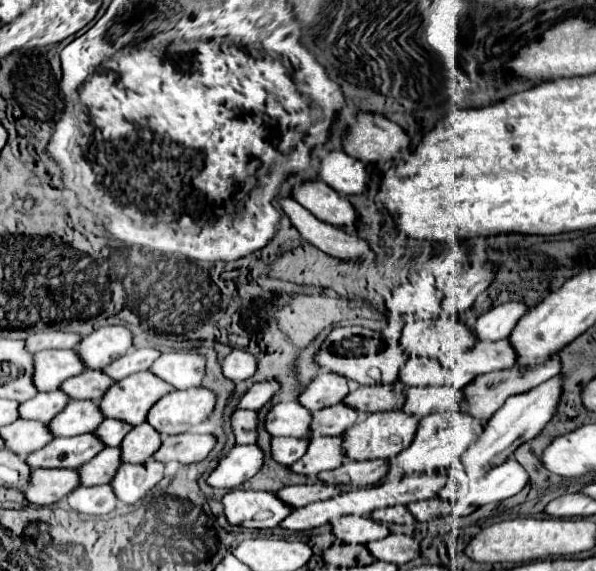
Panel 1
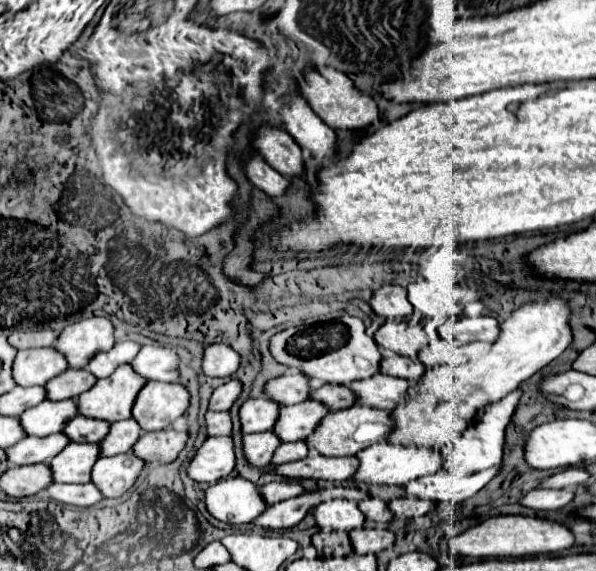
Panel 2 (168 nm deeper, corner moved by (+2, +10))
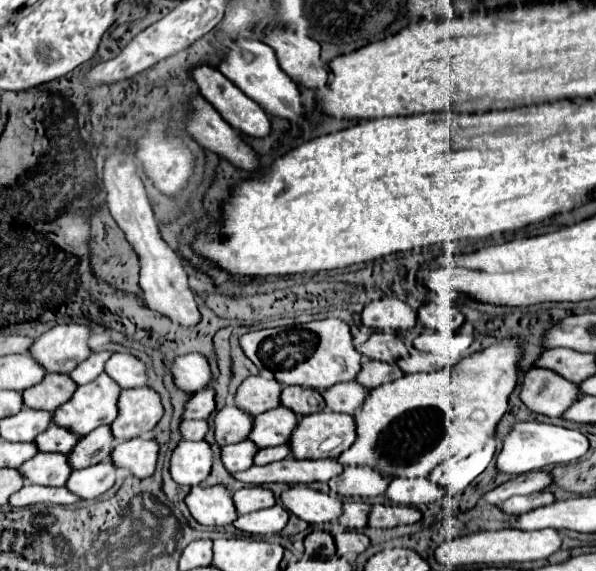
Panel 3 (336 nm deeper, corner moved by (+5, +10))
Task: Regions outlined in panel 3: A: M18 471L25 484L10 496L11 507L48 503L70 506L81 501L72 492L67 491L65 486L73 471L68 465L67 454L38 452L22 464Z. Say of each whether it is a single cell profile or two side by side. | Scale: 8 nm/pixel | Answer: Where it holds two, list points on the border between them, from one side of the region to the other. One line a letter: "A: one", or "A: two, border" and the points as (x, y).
A: two, border (25, 482), (29, 481), (34, 484), (47, 486), (64, 486)

